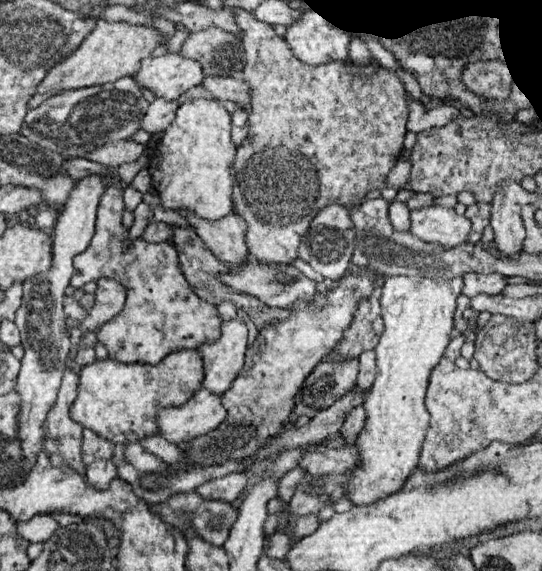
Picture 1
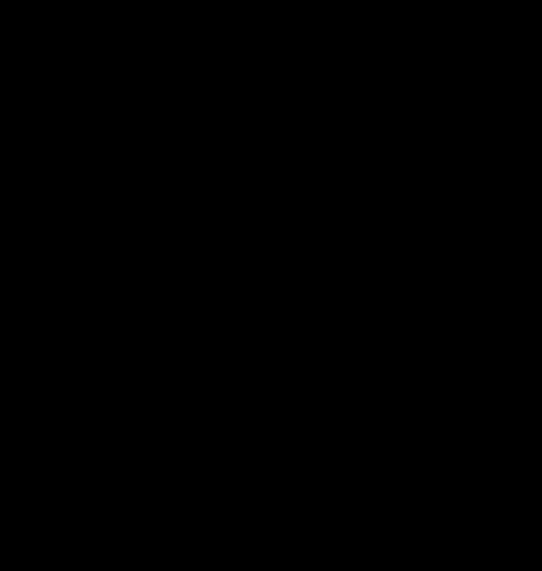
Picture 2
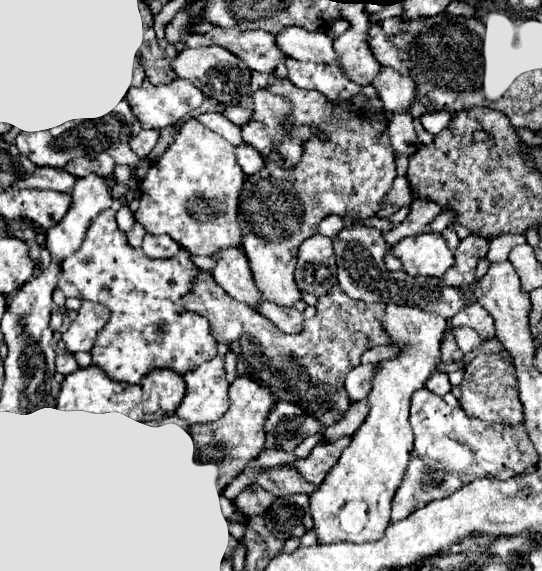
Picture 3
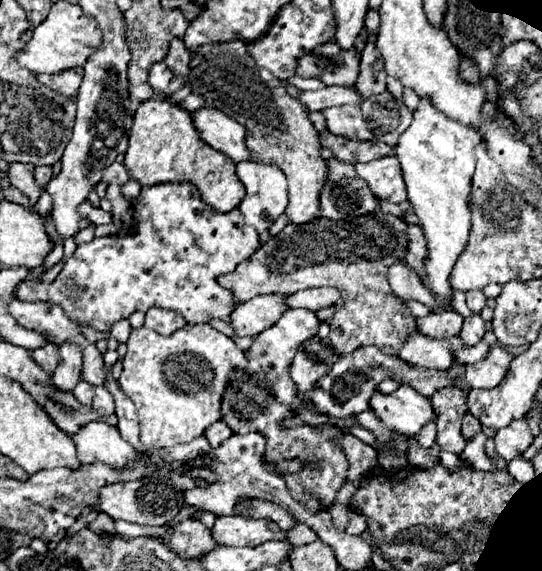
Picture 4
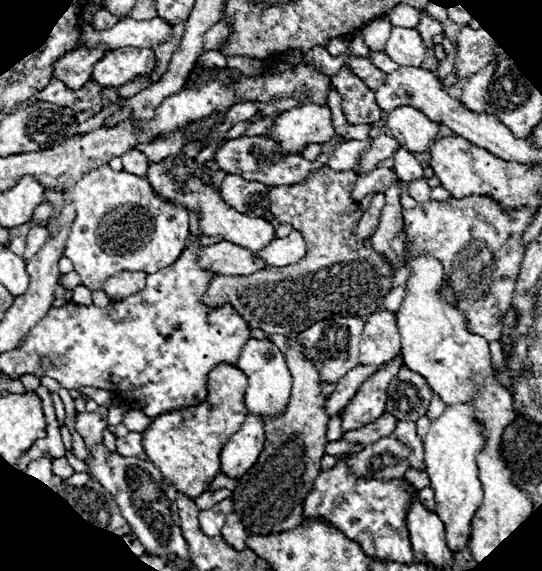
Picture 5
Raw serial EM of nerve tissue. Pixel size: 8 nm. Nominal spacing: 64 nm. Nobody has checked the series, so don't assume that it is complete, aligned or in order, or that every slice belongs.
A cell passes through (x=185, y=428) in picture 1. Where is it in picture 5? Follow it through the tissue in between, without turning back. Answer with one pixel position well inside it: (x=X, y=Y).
(x=240, y=453)

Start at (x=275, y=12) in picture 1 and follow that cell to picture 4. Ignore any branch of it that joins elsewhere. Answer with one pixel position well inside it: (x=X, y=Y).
(x=227, y=562)

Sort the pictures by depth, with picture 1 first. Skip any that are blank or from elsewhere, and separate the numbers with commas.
1, 3, 4, 5

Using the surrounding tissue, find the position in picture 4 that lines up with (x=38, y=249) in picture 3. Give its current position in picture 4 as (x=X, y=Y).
(x=50, y=270)

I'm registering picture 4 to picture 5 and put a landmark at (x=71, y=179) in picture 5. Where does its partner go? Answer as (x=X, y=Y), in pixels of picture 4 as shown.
(x=156, y=440)

